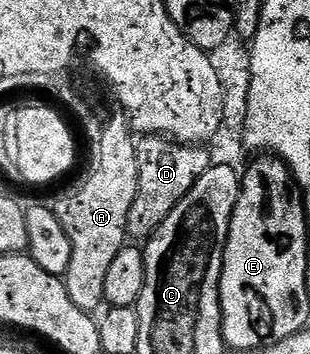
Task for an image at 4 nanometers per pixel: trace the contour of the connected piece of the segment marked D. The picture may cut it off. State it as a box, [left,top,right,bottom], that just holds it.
[126,137,211,241]

